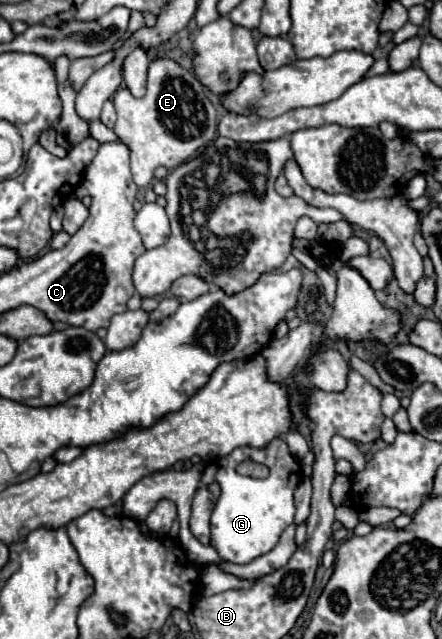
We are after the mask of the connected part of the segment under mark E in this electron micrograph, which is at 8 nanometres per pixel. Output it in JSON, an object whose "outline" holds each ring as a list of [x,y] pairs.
{"outline":[[[163,57],[163,59],[153,59],[149,63],[149,79],[147,79],[145,97],[137,99],[127,89],[121,87],[115,93],[113,103],[117,111],[117,121],[115,121],[113,131],[131,149],[131,173],[133,173],[133,181],[139,187],[149,187],[153,183],[153,171],[157,167],[163,165],[167,169],[175,169],[177,165],[189,161],[197,153],[199,147],[211,145],[217,135],[217,111],[207,95],[207,89],[199,83],[199,79],[191,71],[183,69],[175,59]]]}

